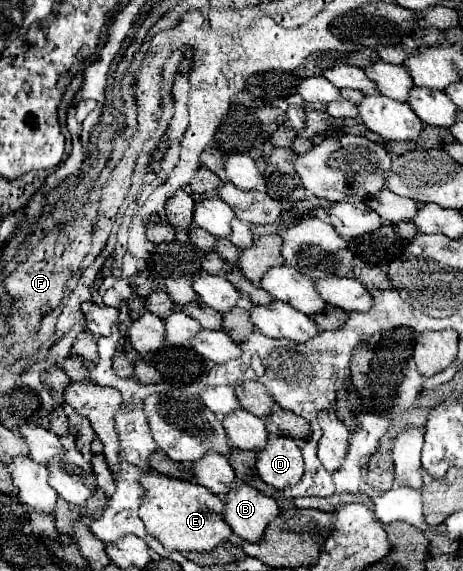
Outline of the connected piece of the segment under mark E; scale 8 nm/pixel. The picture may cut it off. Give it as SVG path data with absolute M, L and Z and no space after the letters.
M144 473L140 477L140 487L144 489L140 519L144 521L148 535L156 537L166 549L182 553L212 551L232 535L232 529L222 519L224 503L202 485L194 485L160 473Z

